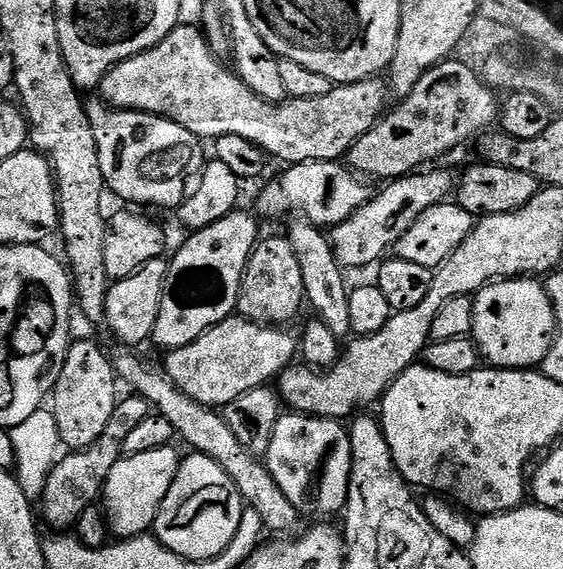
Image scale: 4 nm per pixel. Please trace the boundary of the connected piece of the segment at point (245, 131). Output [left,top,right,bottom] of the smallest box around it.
[101,24,388,164]

